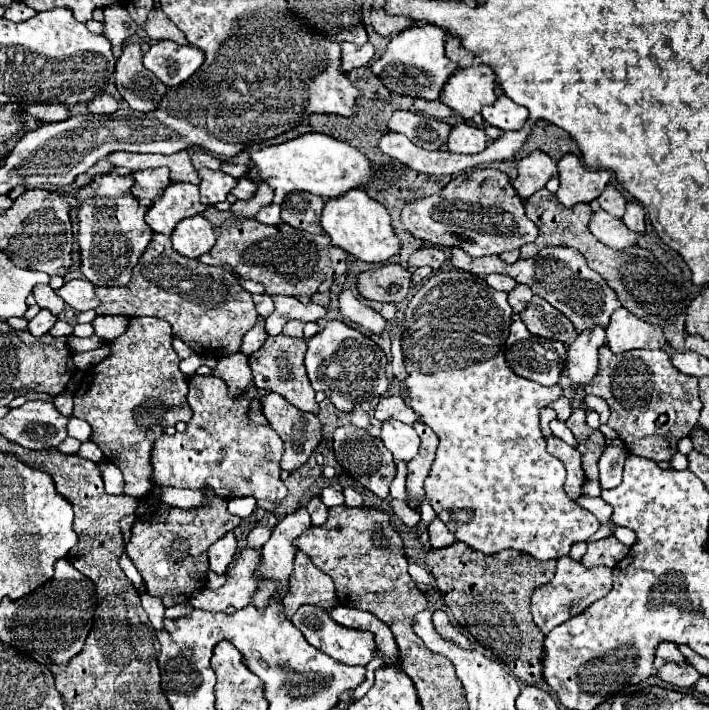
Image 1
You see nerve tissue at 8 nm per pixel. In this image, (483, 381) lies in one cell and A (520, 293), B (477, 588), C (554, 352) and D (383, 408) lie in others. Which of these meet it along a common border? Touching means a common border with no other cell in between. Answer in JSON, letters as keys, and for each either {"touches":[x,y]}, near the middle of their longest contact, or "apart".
{"A":{"touches":[509,305]},"B":{"touches":[505,549]},"C":{"touches":[511,367]},"D":{"touches":[410,408]}}

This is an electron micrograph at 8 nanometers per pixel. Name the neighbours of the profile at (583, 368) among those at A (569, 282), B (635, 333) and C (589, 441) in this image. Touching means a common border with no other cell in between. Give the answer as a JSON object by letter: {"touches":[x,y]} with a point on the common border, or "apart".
{"A":{"touches":[591,327]},"B":{"touches":[605,335]},"C":"apart"}

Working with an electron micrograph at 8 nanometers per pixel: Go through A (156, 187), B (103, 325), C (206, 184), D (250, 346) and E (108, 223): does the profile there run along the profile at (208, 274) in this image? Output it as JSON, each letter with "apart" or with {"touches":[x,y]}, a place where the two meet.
{"A":"apart","B":{"touches":[114,314]},"C":"apart","D":{"touches":[246,332]},"E":{"touches":[131,269]}}

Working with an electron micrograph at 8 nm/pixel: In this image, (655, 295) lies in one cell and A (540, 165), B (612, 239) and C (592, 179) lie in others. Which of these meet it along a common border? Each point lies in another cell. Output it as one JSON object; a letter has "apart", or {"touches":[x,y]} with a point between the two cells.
{"A":{"touches":[533,193]},"B":{"touches":[603,242]},"C":{"touches":[566,206]}}

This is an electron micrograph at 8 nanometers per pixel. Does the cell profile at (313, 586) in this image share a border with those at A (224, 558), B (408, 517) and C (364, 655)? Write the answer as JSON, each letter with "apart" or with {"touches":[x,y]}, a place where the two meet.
{"A":"apart","B":"apart","C":{"touches":[309,604]}}

